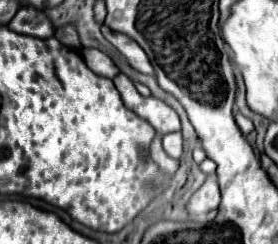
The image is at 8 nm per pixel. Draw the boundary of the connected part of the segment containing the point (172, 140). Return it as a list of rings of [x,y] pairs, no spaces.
[[[173,132],[163,136],[163,148],[171,158],[179,158],[183,154],[183,136],[181,132]]]

